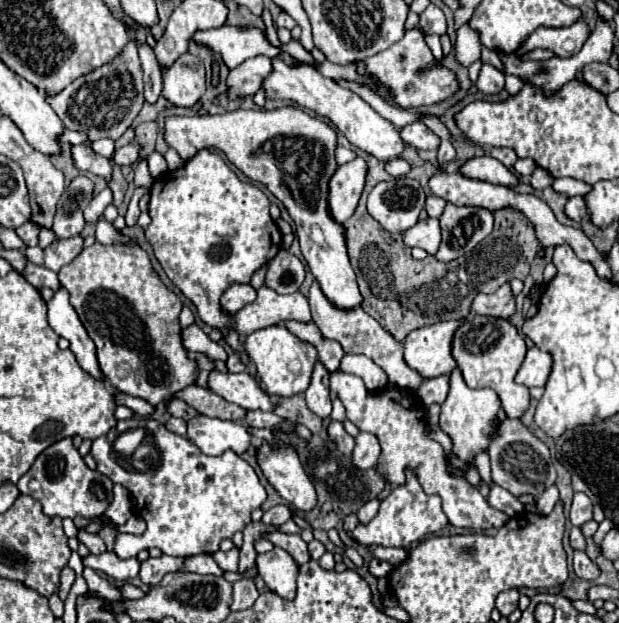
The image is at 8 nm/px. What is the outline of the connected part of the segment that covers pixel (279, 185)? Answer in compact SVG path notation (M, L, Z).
M296 107L274 111L236 109L204 117L168 115L164 119L164 141L168 147L176 149L184 161L200 149L218 149L246 177L264 183L286 205L290 217L294 219L302 255L328 301L344 311L362 305L364 299L356 283L356 273L346 255L342 225L334 223L326 211L326 183L338 167L334 159L334 129Z

